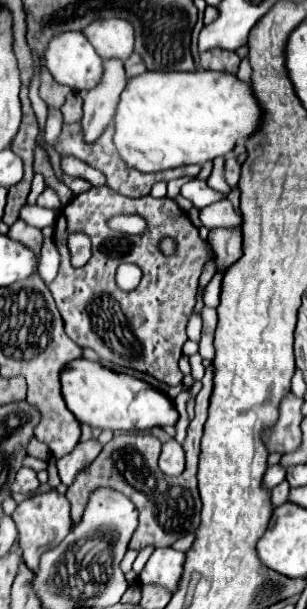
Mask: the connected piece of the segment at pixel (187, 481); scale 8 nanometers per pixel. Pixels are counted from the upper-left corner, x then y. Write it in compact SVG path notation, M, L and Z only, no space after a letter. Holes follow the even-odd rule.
M214 365L206 367L206 375L202 379L202 389L196 395L196 417L188 425L188 435L182 443L186 451L186 469L178 477L168 477L158 469L158 439L152 433L116 433L110 443L104 445L100 455L82 469L72 485L66 491L66 497L72 505L72 521L80 521L84 505L88 501L88 495L108 485L112 489L120 489L140 511L140 525L136 533L132 535L130 549L144 549L146 545L154 547L168 547L176 539L196 533L200 525L200 495L196 487L196 473L198 473L198 457L200 457L200 439L202 439L202 427L206 423L208 415L208 401L212 393L212 377L214 377ZM142 491L154 491L154 499L148 499Z

